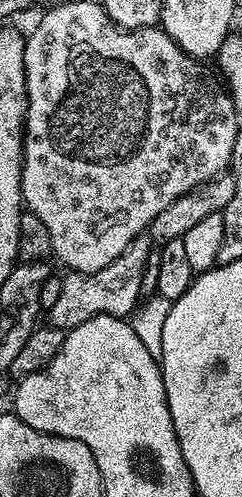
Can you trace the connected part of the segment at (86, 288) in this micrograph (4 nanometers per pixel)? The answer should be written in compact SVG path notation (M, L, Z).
M144 234L121 253L109 266L96 272L71 272L62 277L61 298L53 302L49 310L50 327L70 330L81 326L81 322L89 322L97 314L130 317L140 303L142 275L145 273L146 259L153 247L150 235Z

